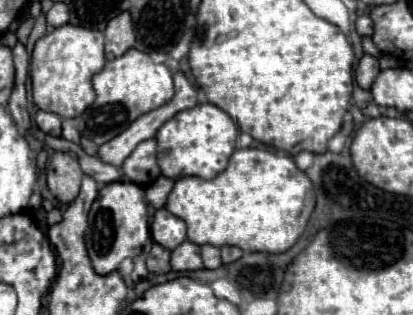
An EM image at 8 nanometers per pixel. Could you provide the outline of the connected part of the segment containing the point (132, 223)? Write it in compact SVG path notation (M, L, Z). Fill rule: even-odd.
M113 182L99 190L89 212L89 228L85 232L85 248L97 274L105 276L115 272L125 258L139 256L145 242L151 238L143 196L145 188L133 182Z

